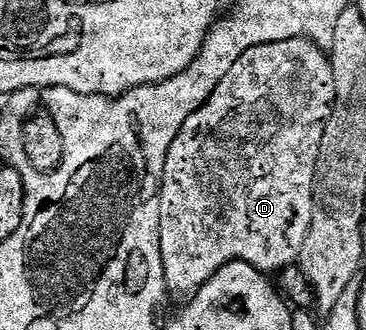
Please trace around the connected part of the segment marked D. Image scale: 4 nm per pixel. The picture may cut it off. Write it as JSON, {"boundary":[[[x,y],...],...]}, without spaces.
{"boundary":[[[297,36],[284,42],[272,42],[264,46],[252,46],[234,63],[232,70],[224,74],[224,82],[216,86],[212,98],[200,106],[180,126],[180,134],[176,134],[176,142],[168,150],[168,158],[164,162],[162,188],[158,191],[160,202],[160,254],[164,262],[164,278],[166,291],[174,292],[181,298],[189,298],[198,291],[204,282],[208,282],[224,266],[239,260],[257,268],[259,272],[277,274],[284,268],[297,265],[300,250],[304,250],[304,238],[308,238],[308,230],[312,226],[314,213],[314,175],[316,162],[320,158],[320,142],[324,138],[324,130],[328,118],[336,102],[336,78],[332,74],[329,55],[319,44],[312,43],[308,38]]]}

